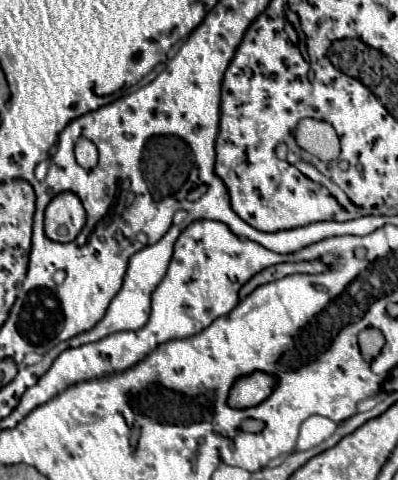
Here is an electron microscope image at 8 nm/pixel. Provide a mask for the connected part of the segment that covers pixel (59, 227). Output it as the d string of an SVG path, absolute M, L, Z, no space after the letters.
M60 192L46 208L44 232L50 240L72 242L86 224L86 212L74 192Z

